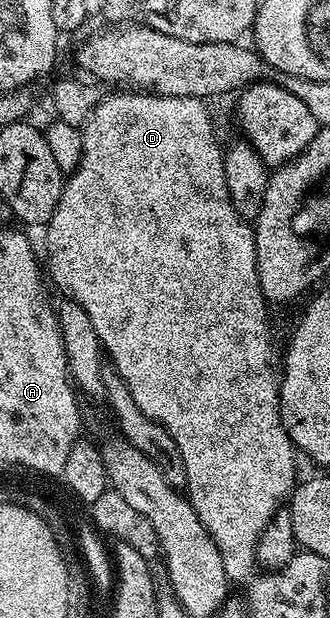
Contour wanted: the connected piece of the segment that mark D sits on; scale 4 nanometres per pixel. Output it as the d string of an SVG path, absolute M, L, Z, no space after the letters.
M152 93L117 94L121 95L113 95L102 103L100 100L84 124L81 164L64 180L61 200L44 232L45 243L49 246L47 275L66 291L64 294L68 298L83 305L87 317L91 317L91 325L95 325L104 354L113 358L112 370L124 381L127 389L131 389L135 405L139 405L149 419L163 425L163 429L171 433L175 445L179 445L179 453L187 469L187 498L193 504L193 511L219 549L230 584L245 585L258 570L257 546L261 535L282 510L299 482L299 455L281 420L281 388L278 372L273 372L273 339L269 336L269 315L265 312L267 304L259 285L254 228L237 212L227 193L223 147L217 144L213 119L202 100L169 99L166 95Z

